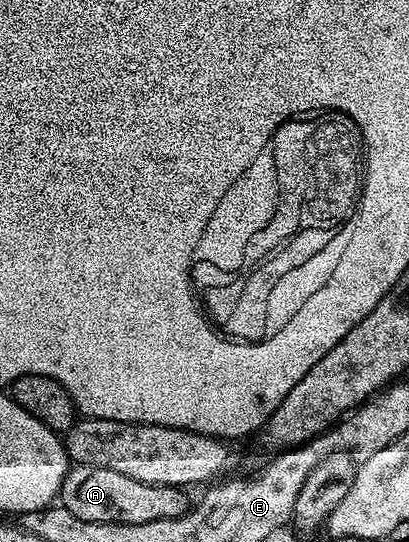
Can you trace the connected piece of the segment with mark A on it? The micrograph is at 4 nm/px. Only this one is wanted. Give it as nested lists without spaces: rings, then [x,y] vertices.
[[[75,465],[67,472],[59,499],[61,506],[69,509],[73,517],[81,517],[81,521],[141,525],[186,514],[189,510],[187,494],[186,490],[177,487],[145,485],[141,481],[133,481],[133,477],[121,477],[121,473],[113,473],[113,469]]]

